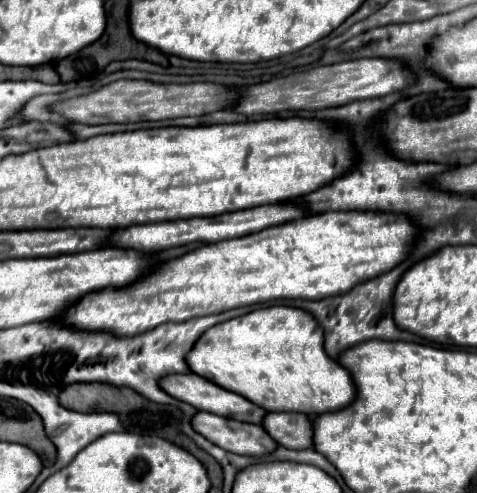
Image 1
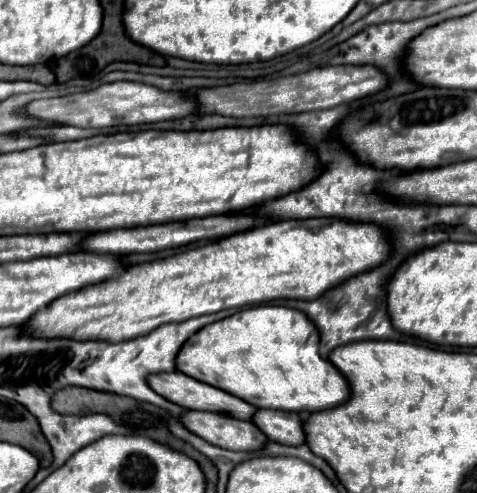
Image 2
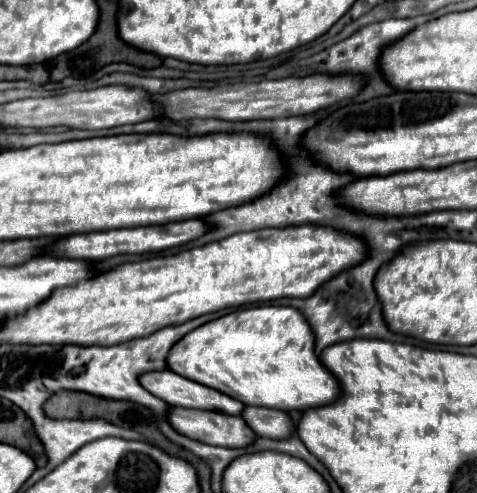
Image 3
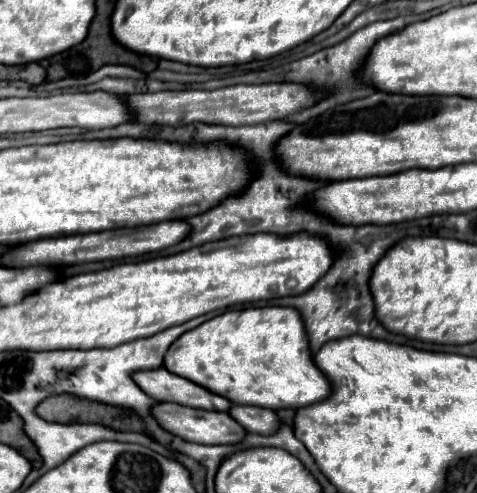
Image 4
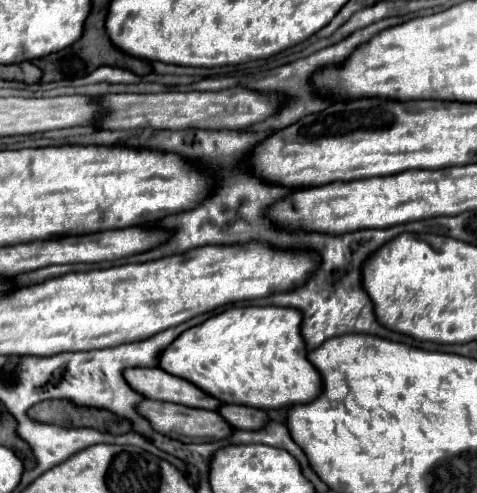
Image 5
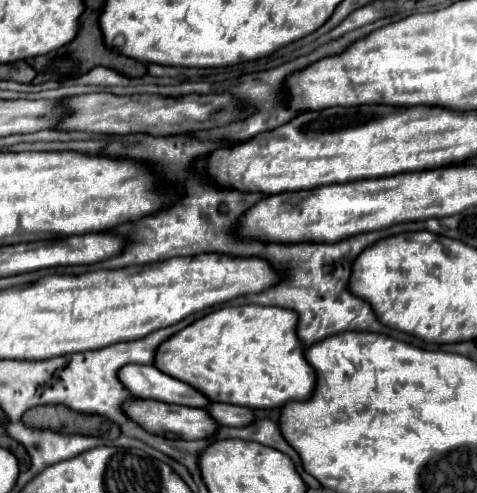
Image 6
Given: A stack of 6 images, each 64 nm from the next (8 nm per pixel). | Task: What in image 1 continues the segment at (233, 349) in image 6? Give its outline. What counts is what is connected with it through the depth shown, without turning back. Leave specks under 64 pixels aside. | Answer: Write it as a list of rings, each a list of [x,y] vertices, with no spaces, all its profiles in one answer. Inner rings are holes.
[[[270,306],[230,318],[222,324],[208,328],[196,340],[192,352],[188,352],[186,364],[194,374],[244,396],[256,406],[262,406],[266,412],[324,414],[348,406],[356,396],[356,388],[348,370],[326,356],[322,342],[324,332],[310,312],[288,306]]]

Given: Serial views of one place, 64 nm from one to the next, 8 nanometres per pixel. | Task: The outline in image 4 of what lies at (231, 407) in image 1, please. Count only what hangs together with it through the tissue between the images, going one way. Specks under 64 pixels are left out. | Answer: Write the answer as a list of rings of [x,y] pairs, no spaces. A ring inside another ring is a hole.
[[[166,368],[140,370],[132,374],[132,380],[138,384],[142,392],[146,392],[156,402],[176,402],[190,408],[210,408],[218,412],[228,412],[228,408],[232,406],[222,396],[214,396],[212,392],[200,388],[194,382],[188,382],[186,378],[170,374]],[[200,404],[226,404],[226,406],[200,406]]]

